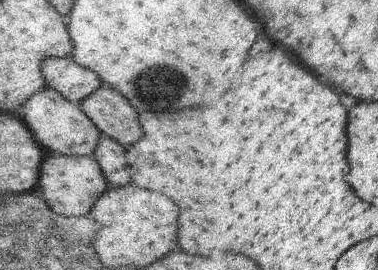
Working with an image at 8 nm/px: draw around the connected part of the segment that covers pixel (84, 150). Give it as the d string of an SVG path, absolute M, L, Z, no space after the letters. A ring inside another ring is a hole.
M45 87L37 91L23 103L18 114L29 127L36 143L39 143L47 154L92 156L102 137L101 131L86 117L78 103L70 103L52 88Z

